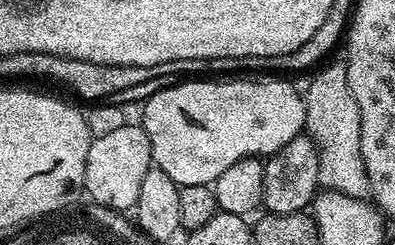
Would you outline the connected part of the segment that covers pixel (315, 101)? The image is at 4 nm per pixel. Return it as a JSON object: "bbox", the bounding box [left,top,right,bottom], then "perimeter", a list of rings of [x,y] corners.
{"bbox":[304,60,369,199],"perimeter":[[[344,60],[326,66],[322,71],[317,70],[308,89],[305,88],[304,110],[305,130],[310,139],[315,142],[319,155],[319,181],[325,190],[346,193],[356,199],[364,199],[369,196],[369,178],[366,177],[365,162],[362,161],[361,151],[361,114],[358,111],[358,103],[354,93],[350,90],[349,77],[346,74]]]}

